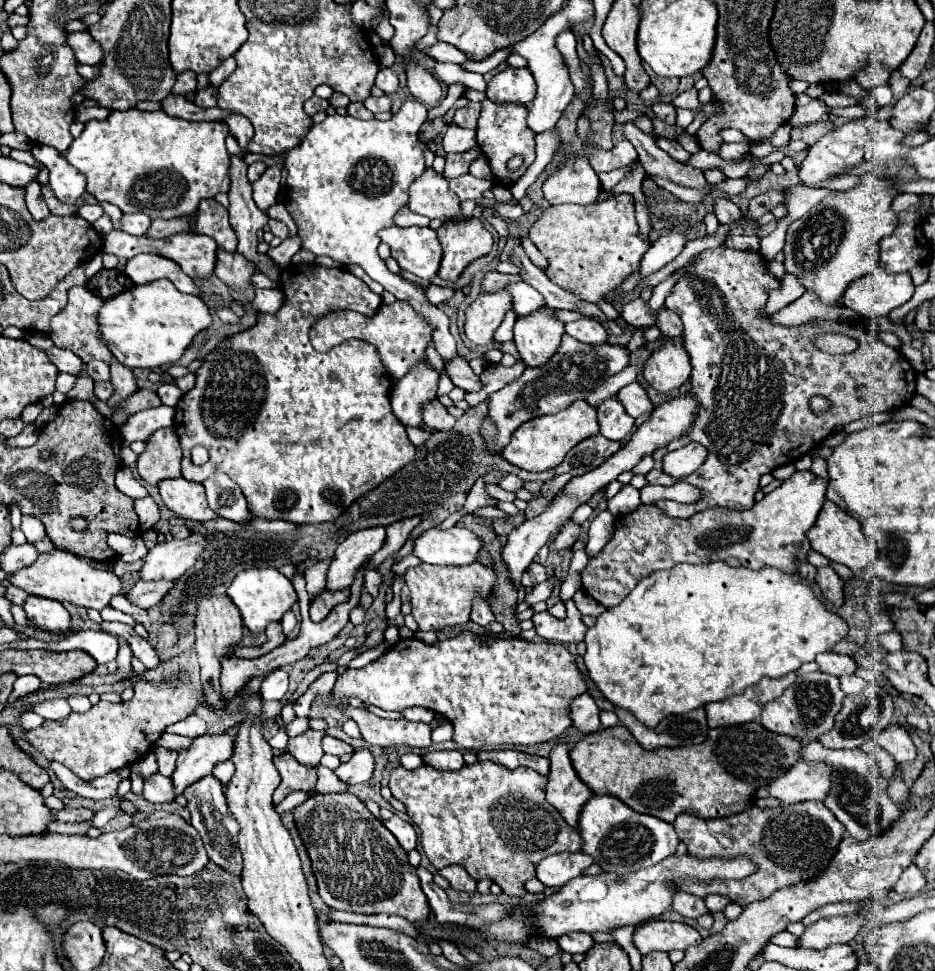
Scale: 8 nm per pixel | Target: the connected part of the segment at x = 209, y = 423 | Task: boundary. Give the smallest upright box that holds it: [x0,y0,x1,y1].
[174,265,416,525]

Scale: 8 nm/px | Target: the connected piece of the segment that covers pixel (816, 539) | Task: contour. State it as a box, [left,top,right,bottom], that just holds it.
[808,499,876,571]

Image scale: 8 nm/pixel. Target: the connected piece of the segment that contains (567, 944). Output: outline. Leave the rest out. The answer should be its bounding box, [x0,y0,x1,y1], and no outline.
[558,933,594,955]

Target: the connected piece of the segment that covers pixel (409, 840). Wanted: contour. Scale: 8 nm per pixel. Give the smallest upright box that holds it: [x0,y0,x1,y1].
[384,817,416,851]

